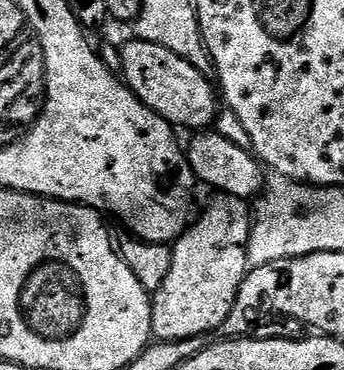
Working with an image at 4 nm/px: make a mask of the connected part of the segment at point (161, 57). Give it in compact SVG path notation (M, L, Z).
M130 38L125 45L120 45L119 51L121 54L119 72L123 77L124 83L129 85L129 89L146 106L151 110L155 110L155 114L159 114L169 124L176 126L178 129L205 130L216 121L219 115L219 107L217 108L217 100L219 104L218 93L215 91L214 85L213 88L209 85L208 79L210 77L195 66L191 66L191 62L187 62L183 58L179 58L179 54L167 50L167 46L159 46L155 42L147 42L136 38Z

